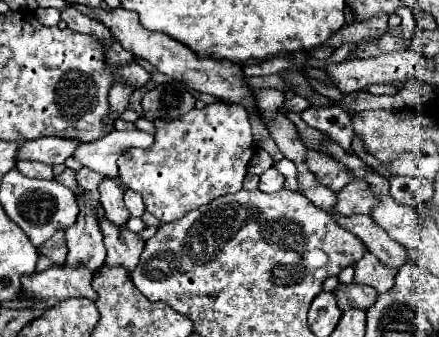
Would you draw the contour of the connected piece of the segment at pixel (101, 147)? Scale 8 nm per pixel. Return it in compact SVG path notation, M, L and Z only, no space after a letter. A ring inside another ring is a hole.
M113 130L109 136L97 140L97 142L79 144L73 152L73 158L77 162L81 162L85 168L95 170L107 178L117 178L117 182L121 182L119 172L117 172L117 158L129 148L135 148L135 146L143 148L149 144L153 144L153 136L147 132Z

